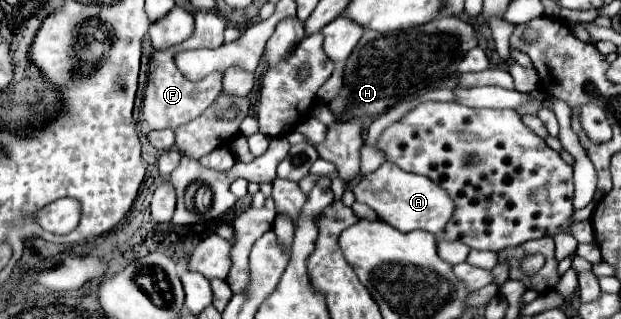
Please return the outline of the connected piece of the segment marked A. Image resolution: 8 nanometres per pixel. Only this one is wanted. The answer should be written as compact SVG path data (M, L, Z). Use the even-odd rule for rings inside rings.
M385 163L375 173L365 175L353 189L353 195L359 203L369 205L383 221L403 233L423 229L433 235L441 235L449 215L453 213L453 201L449 195L445 195L445 191L441 191L441 187L437 187L431 179L417 173L407 173L393 163Z

